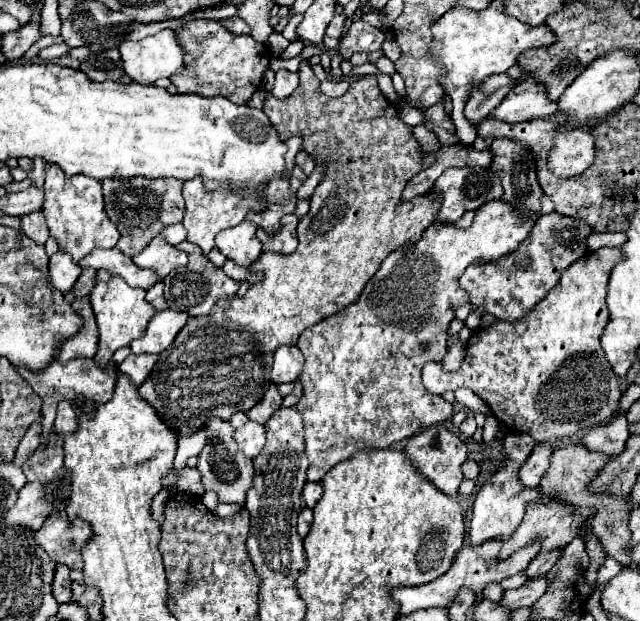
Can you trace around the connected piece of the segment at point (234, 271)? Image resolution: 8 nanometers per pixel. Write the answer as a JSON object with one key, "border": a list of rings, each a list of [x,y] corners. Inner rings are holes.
{"border":[[[226,260],[226,262],[224,262],[224,266],[222,266],[222,270],[224,270],[224,274],[228,274],[230,278],[234,278],[234,280],[238,280],[238,282],[248,282],[250,286],[252,286],[252,284],[256,284],[256,282],[260,280],[260,276],[258,276],[258,274],[250,272],[248,268],[238,266],[238,264],[236,264],[236,262],[232,262],[232,260]]]}

